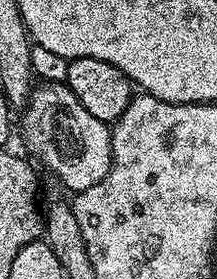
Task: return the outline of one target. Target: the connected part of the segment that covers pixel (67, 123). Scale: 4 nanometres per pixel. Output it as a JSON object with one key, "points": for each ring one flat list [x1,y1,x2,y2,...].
{"points":[[43,82,32,89,26,106,22,107,23,138,31,149,32,159,40,158,51,174,56,174,68,191,93,188,111,167,111,126,89,116,81,108,81,100,62,82]]}

